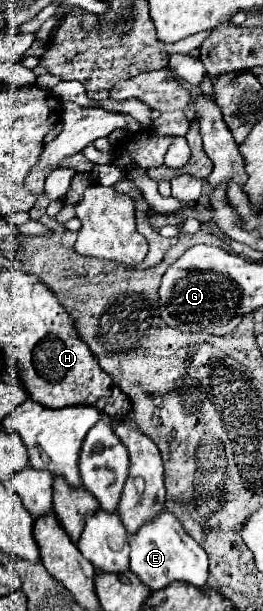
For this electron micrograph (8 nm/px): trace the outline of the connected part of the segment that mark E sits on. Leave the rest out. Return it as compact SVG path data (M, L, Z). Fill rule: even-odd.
M163 510L159 516L143 524L135 534L131 534L129 546L131 546L129 570L135 572L139 580L151 590L165 588L175 580L189 582L197 588L203 588L203 584L207 584L209 564L205 550L185 532L181 522L169 510Z

